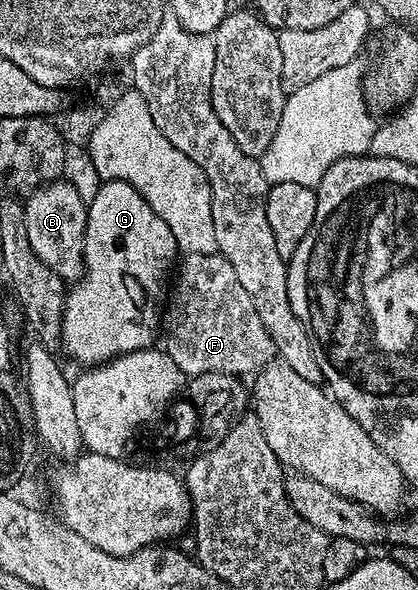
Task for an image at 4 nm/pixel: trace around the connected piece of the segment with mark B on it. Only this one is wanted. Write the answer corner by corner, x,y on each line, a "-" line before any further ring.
67,179
48,181
44,185
39,185
37,189
29,194
30,198
25,198
24,204
24,225
28,227
28,243
32,243
32,251
44,263
46,267
52,267
56,275
67,283
79,281
84,268
84,235
86,234
86,211
88,208
87,198
82,198
82,193

